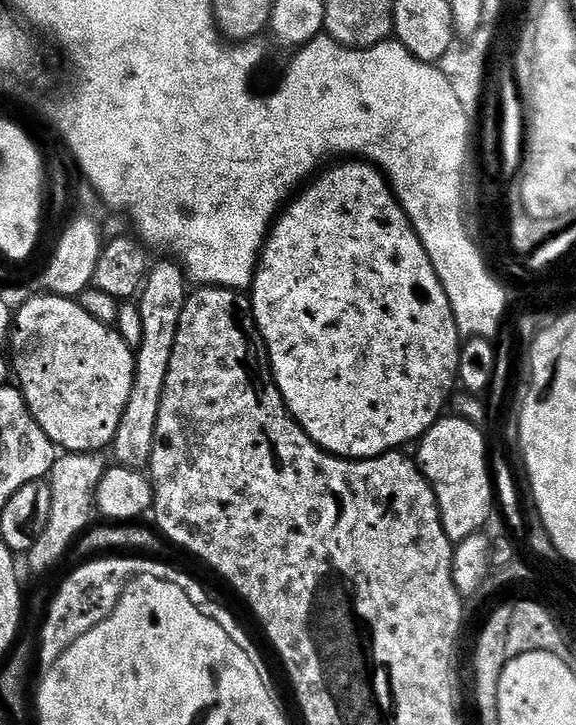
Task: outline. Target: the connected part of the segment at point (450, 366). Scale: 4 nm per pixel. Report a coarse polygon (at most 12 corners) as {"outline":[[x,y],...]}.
{"outline":[[384,174],[279,213],[250,311],[319,448],[419,441],[462,335]]}

